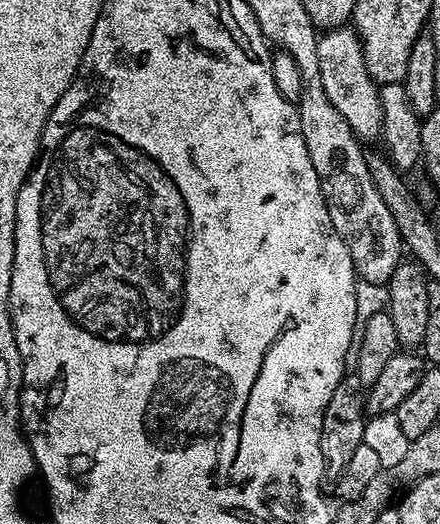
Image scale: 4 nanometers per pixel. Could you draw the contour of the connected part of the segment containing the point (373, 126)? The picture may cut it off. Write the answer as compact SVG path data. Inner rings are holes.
M351 25L325 30L317 37L318 72L322 74L322 88L326 88L326 97L330 104L338 108L342 120L350 126L353 133L361 140L381 137L382 104L380 86L368 74L364 67L364 56L360 53L360 40Z

